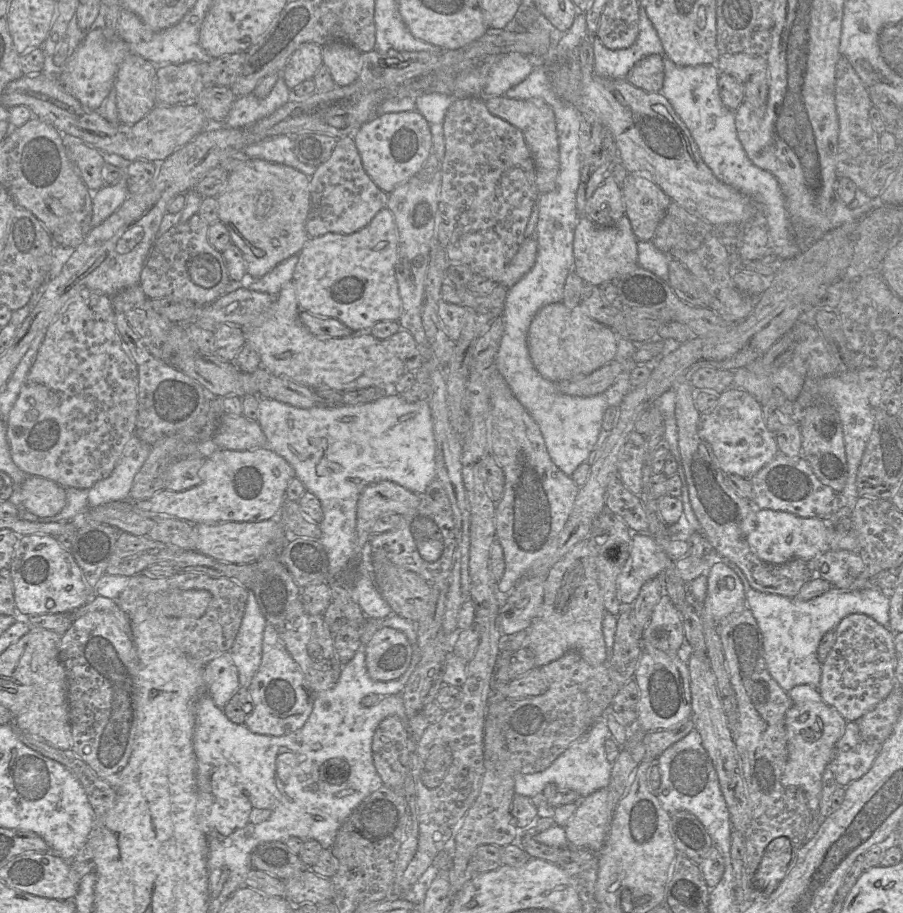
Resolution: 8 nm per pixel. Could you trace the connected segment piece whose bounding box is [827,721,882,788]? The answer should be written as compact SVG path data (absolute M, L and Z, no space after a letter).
M856 721L847 722L845 732L837 741L827 768L831 770L840 787L847 787L871 768L881 744L865 742Z

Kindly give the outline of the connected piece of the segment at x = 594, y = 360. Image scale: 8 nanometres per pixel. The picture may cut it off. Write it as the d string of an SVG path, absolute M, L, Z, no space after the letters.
M562 301L540 308L533 317L527 336L530 358L539 374L552 382L579 380L616 357L619 336L594 320L580 304L567 307Z

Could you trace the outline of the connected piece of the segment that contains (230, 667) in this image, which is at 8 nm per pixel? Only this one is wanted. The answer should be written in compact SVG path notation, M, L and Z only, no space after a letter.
M225 652L203 668L205 693L214 703L224 708L240 687L236 665L230 652Z

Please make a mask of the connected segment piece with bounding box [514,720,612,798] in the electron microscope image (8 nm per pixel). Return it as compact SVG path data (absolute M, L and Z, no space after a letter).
M599 720L544 771L516 775L515 794L533 798L541 794L547 784L550 783L555 784L558 789L574 790L581 798L585 798L600 789L607 788L610 784L612 772L612 764L607 760L604 748L604 743L608 737L612 736L606 722Z

